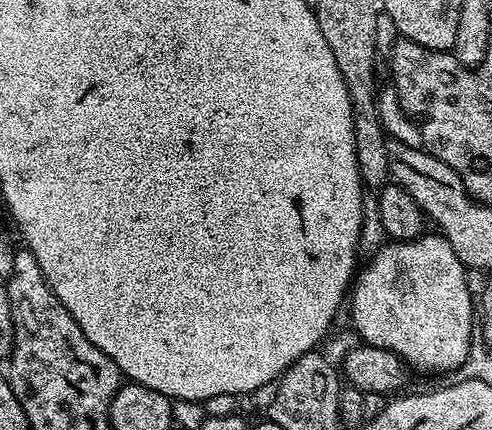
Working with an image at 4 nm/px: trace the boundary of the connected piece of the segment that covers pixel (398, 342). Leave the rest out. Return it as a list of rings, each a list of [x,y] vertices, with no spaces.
[[[426,232],[420,237],[413,238],[412,241],[393,241],[392,243],[386,243],[382,246],[371,259],[366,260],[365,270],[356,274],[355,280],[351,285],[351,292],[347,297],[347,309],[349,305],[349,313],[353,316],[353,325],[351,324],[352,332],[357,335],[358,338],[364,344],[371,347],[385,349],[394,357],[400,359],[410,370],[418,369],[421,373],[449,373],[457,371],[461,368],[461,365],[467,360],[469,355],[469,348],[471,346],[471,339],[469,336],[473,333],[473,321],[475,325],[475,297],[469,294],[469,281],[467,276],[467,270],[464,265],[461,264],[460,259],[455,255],[455,251],[451,247],[451,243],[447,243],[444,237],[438,235],[436,232]]]

